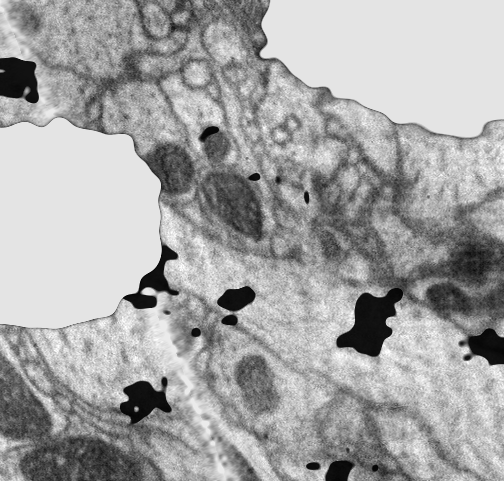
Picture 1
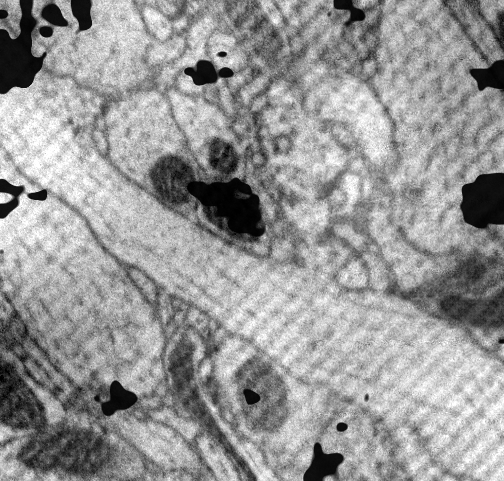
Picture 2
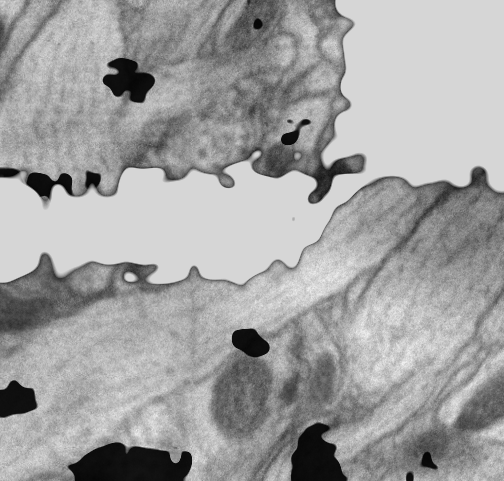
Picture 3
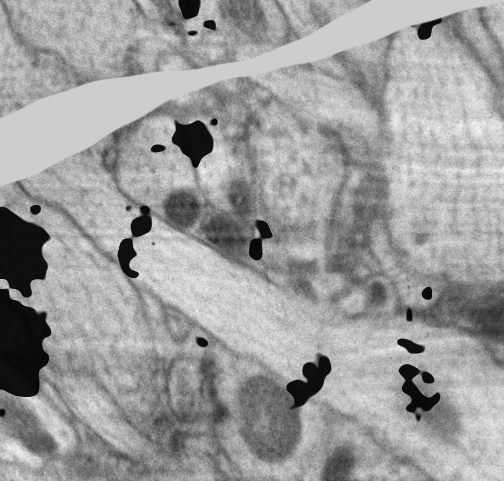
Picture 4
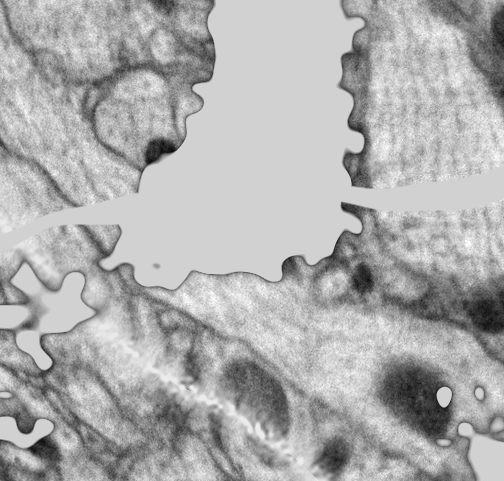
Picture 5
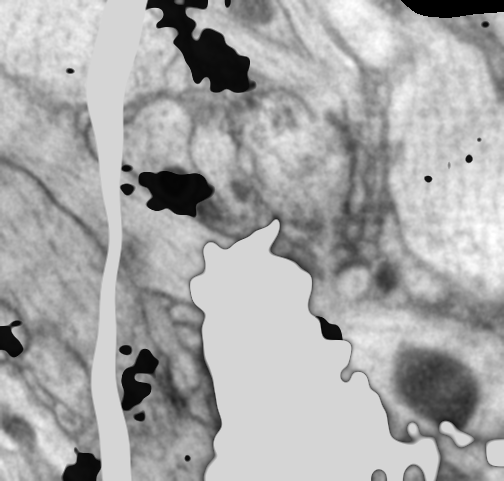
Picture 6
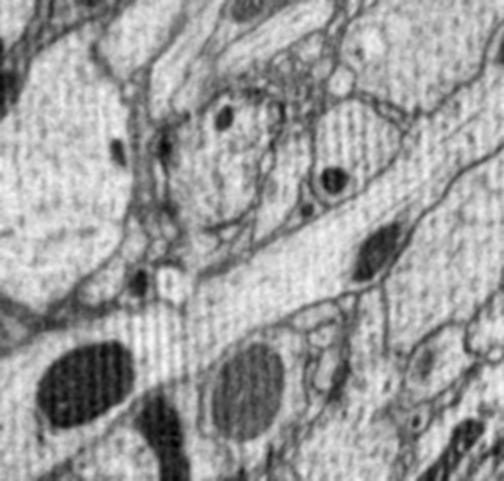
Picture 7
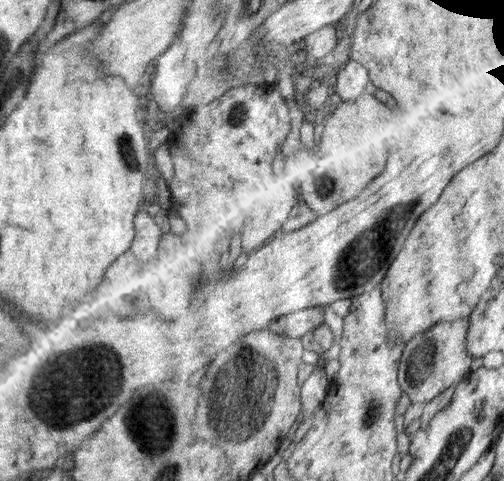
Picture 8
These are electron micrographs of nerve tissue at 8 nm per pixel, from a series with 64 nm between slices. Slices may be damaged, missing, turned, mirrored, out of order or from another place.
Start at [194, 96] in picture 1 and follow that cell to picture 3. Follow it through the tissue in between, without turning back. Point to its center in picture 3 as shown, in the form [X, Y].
[283, 152]

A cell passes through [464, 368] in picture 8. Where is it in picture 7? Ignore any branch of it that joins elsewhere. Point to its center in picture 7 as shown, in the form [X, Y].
[438, 361]

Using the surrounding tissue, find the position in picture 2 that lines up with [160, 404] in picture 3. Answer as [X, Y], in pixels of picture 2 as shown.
[343, 404]

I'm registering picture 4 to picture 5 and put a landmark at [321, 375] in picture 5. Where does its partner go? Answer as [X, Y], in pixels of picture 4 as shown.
[332, 384]

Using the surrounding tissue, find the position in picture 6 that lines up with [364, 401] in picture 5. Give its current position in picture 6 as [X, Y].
[385, 388]

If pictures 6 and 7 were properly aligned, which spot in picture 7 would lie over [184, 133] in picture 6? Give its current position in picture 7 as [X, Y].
[325, 133]

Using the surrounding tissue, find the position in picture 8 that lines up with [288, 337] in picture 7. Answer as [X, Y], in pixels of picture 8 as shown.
[279, 343]

